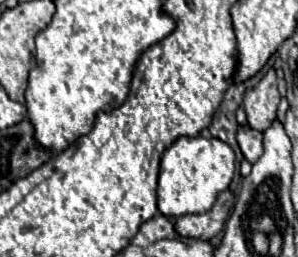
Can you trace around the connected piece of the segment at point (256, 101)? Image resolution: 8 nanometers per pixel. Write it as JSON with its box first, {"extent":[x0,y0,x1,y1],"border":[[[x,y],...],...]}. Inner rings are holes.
{"extent":[243,68,279,132],"border":[[[269,68],[269,72],[261,78],[259,84],[245,92],[243,106],[247,112],[249,126],[263,132],[265,126],[269,126],[269,122],[275,118],[279,106],[279,90],[273,68]]]}

